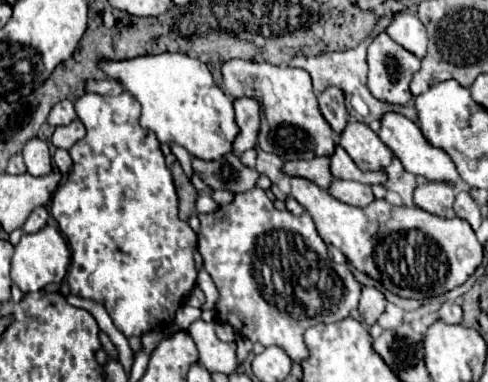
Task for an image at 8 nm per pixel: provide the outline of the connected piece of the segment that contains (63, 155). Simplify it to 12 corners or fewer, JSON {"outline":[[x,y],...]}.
{"outline":[[58,148],[54,162],[62,174],[72,170],[68,150]]}

